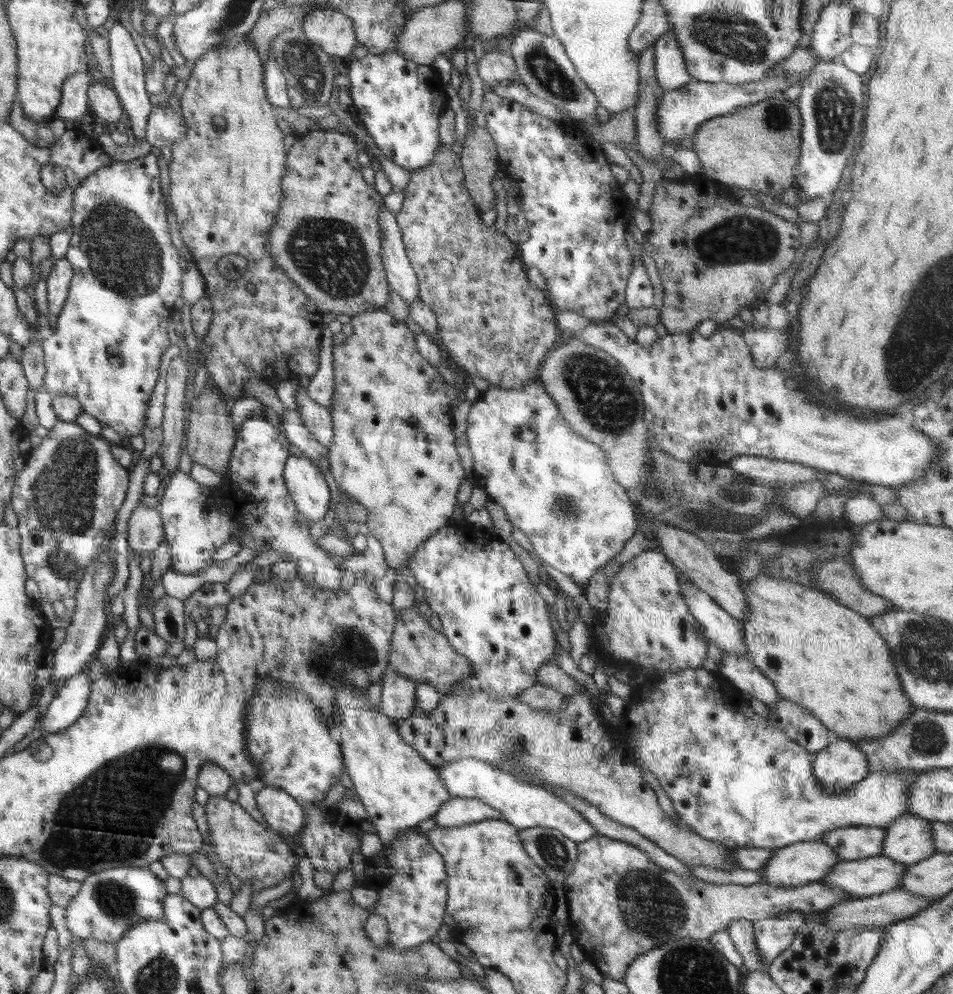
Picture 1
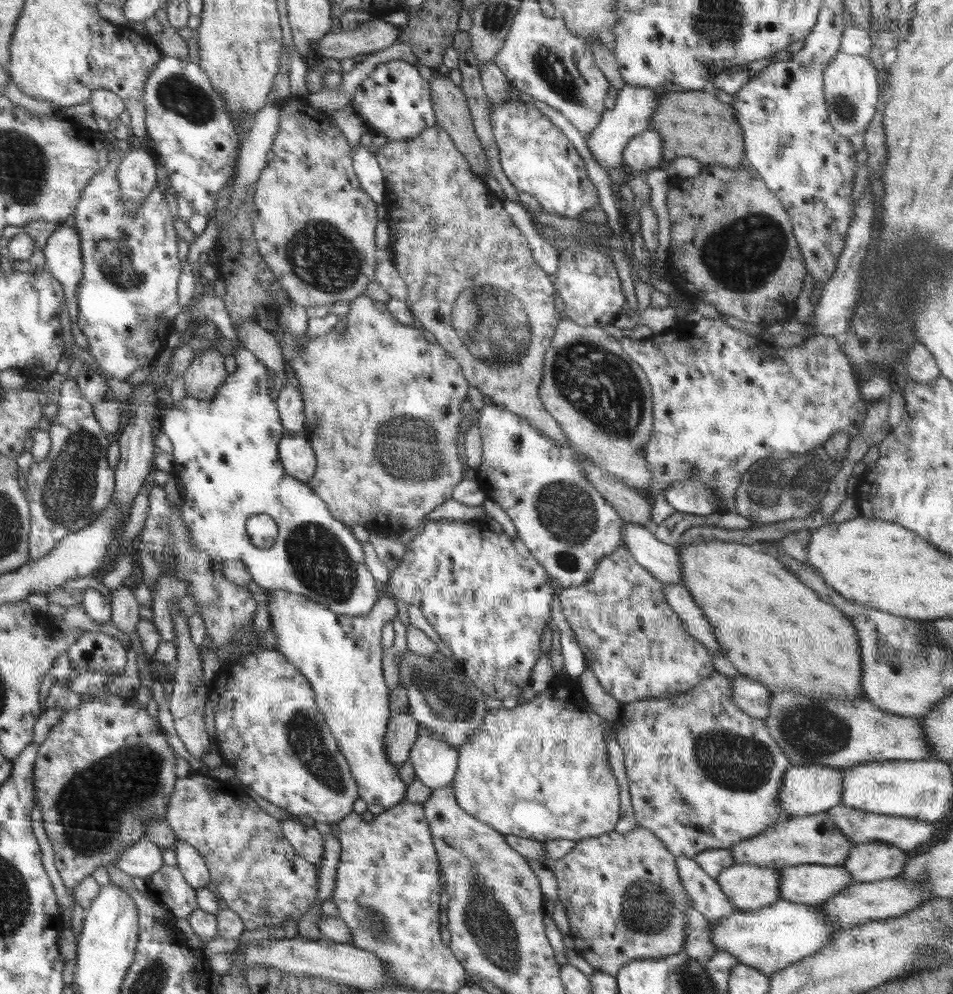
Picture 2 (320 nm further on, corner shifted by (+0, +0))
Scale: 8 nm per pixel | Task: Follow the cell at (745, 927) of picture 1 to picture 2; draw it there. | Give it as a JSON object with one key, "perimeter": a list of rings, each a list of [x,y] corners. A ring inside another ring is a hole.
{"perimeter":[[[675,857],[675,863],[681,885],[691,898],[693,907],[712,922],[712,925],[723,916],[736,911],[729,898],[721,891],[720,885],[696,864],[695,859]]]}

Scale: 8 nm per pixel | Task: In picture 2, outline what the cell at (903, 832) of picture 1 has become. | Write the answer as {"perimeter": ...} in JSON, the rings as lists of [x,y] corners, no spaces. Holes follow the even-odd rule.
{"perimeter":[[[865,842],[864,844],[854,845],[842,865],[851,874],[854,883],[876,882],[877,880],[898,876],[908,859],[908,851],[892,844]]]}

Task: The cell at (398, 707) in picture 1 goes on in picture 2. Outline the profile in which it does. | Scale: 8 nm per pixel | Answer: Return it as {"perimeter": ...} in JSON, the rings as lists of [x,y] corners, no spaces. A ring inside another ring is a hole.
{"perimeter":[[[409,708],[400,714],[392,714],[389,731],[385,732],[385,752],[394,766],[399,768],[409,760],[409,752],[420,734],[418,723],[409,712]]]}

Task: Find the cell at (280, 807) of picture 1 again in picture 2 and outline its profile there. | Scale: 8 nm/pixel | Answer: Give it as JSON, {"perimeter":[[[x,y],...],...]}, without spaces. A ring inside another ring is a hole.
{"perimeter":[[[294,819],[281,821],[281,824],[283,833],[296,849],[298,856],[312,864],[322,862],[325,854],[324,836],[318,833],[315,827],[305,826]]]}

